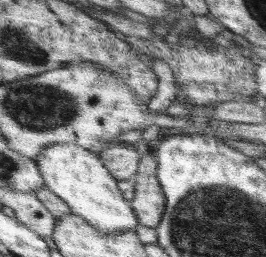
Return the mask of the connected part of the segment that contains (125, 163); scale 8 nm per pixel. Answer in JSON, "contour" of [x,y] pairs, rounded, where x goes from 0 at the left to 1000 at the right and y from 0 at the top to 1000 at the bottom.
{"contour":[[[432,549],[414,576],[376,591],[372,611],[380,615],[383,638],[406,658],[406,669],[417,669],[417,681],[432,685],[447,704],[504,696],[530,599],[511,588],[508,560]]]}

